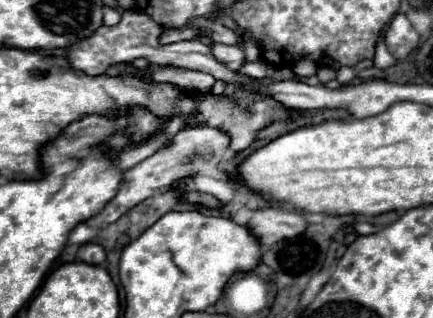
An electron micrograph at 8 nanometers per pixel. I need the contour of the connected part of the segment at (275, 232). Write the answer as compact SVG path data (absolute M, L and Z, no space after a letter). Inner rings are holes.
M262 208L246 224L256 238L266 246L274 246L280 240L296 238L308 228L308 220L300 212L282 212L278 208Z

